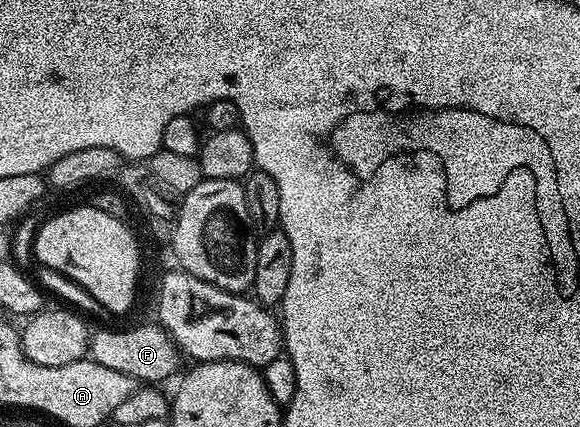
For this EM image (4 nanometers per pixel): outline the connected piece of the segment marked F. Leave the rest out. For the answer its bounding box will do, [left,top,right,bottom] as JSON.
[88,322,184,386]

